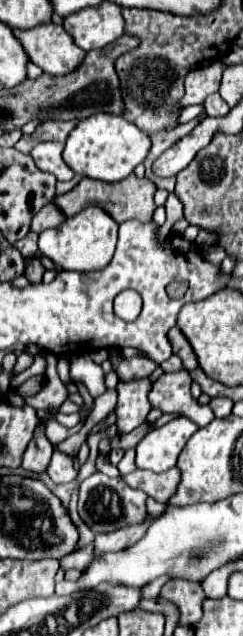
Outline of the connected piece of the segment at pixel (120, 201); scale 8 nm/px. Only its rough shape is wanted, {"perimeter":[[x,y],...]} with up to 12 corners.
{"perimeter":[[82,178],[54,204],[70,218],[100,206],[118,224],[152,220],[156,186]]}

